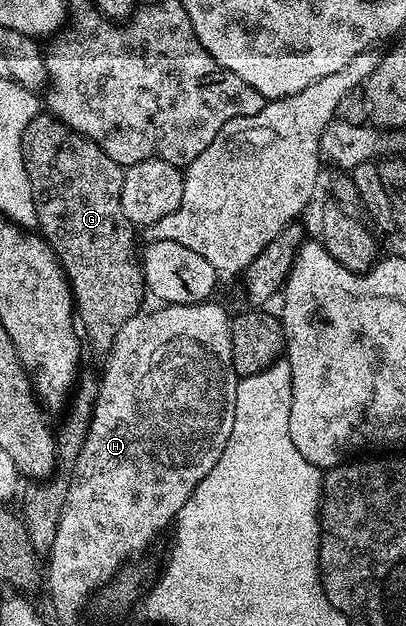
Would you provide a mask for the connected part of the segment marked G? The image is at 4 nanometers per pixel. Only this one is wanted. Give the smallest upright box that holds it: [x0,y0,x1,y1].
[21,114,145,354]

